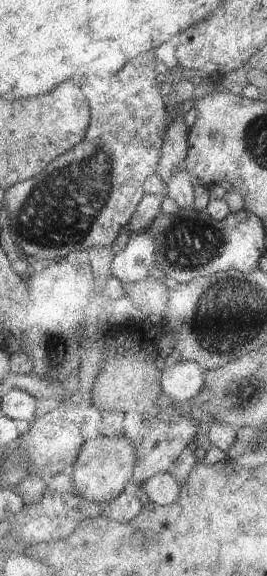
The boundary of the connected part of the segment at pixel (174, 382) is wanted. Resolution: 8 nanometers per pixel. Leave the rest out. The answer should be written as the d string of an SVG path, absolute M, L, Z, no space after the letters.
M178 361L172 367L163 370L161 385L168 397L172 397L178 403L188 399L198 402L198 393L205 385L205 373L198 363Z

